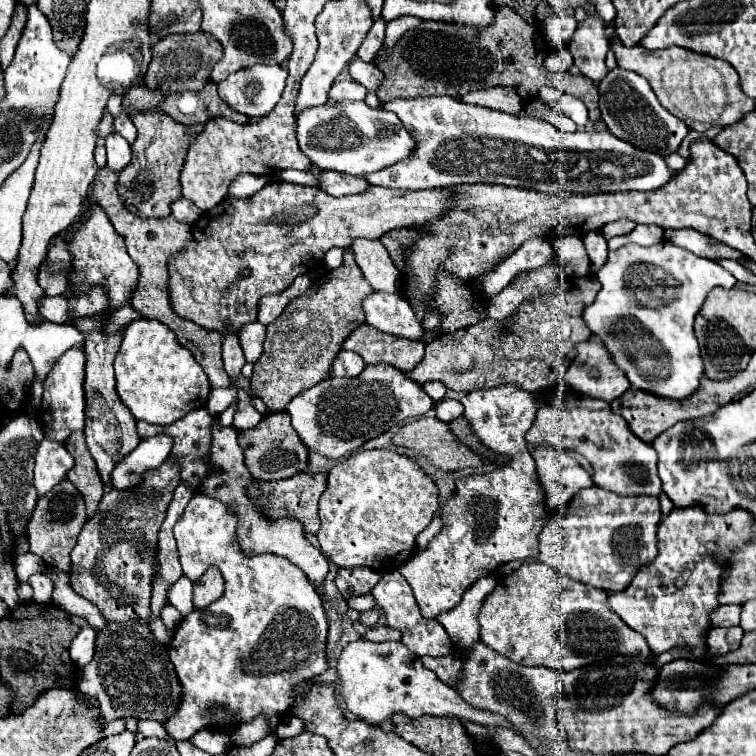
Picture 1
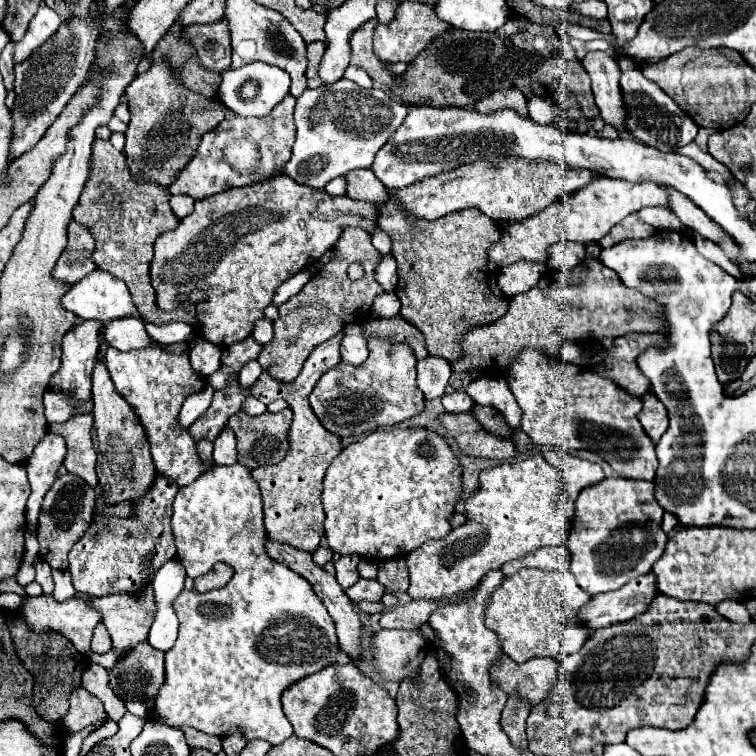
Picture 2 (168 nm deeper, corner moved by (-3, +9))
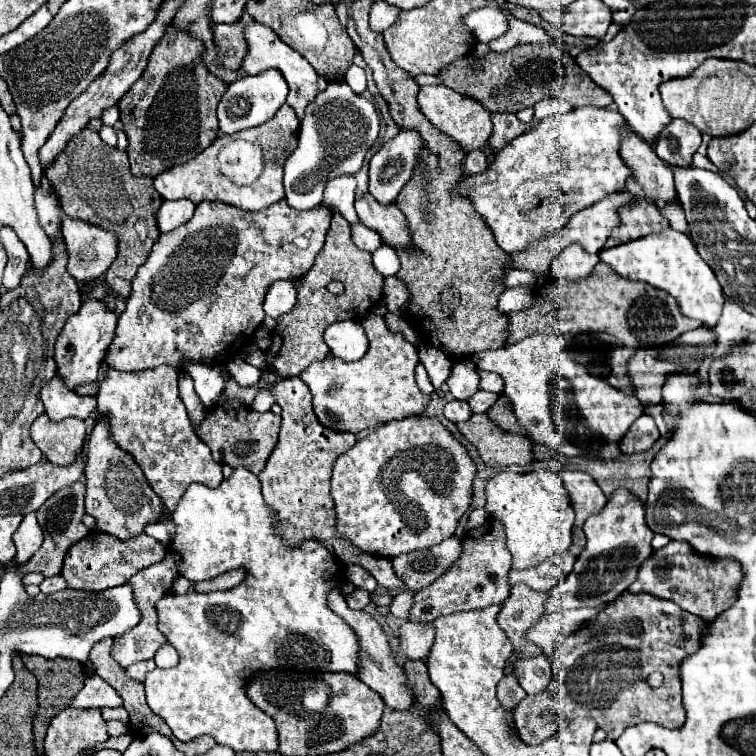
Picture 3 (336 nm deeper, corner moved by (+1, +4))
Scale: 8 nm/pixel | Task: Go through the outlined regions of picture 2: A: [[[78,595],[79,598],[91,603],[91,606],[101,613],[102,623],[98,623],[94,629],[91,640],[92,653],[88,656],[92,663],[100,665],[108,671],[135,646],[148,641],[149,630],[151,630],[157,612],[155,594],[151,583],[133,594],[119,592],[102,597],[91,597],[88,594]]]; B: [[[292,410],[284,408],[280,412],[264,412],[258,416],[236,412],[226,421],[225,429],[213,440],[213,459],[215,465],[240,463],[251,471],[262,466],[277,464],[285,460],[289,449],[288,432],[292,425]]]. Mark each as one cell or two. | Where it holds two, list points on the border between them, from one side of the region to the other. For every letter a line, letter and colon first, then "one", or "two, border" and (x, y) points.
A: two, border (102, 622), (110, 636), (110, 648), (104, 653), (92, 653)
B: two, border (225, 429), (228, 428), (235, 437), (237, 462)

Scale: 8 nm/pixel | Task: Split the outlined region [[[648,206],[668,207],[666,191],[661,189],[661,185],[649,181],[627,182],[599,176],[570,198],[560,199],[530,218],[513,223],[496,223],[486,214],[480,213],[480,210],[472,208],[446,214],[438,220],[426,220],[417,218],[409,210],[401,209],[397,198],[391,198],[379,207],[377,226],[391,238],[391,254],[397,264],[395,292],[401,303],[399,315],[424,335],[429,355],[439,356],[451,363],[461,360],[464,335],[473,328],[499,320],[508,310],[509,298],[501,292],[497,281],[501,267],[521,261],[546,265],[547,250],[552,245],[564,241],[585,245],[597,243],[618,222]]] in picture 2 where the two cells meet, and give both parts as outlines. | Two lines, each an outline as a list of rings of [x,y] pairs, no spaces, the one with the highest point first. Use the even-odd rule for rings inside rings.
[[[597,177],[588,186],[576,191],[570,198],[560,199],[541,212],[531,215],[521,222],[499,223],[500,241],[492,245],[488,252],[489,260],[498,267],[509,266],[516,262],[537,262],[546,265],[547,250],[552,245],[564,241],[593,244],[628,215],[637,213],[641,208],[652,206],[668,207],[666,191],[655,182],[627,182],[625,180]]]
[[[391,198],[379,207],[377,226],[391,238],[391,254],[397,264],[395,292],[401,303],[399,315],[424,335],[429,355],[439,356],[451,363],[461,360],[464,335],[473,328],[499,320],[508,310],[509,298],[501,292],[497,281],[501,267],[493,264],[488,256],[492,245],[500,241],[499,223],[472,208],[446,214],[438,220],[417,218],[409,210],[401,209],[397,198]]]

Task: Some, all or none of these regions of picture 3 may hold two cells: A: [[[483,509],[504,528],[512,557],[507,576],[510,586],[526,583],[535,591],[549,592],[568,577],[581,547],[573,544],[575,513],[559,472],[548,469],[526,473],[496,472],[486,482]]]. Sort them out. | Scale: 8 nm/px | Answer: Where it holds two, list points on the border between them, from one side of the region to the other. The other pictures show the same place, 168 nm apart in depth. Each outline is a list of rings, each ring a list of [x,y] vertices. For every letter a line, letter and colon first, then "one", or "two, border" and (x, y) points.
A: two, border (572, 543), (565, 550), (546, 558), (538, 564), (523, 569), (511, 570)

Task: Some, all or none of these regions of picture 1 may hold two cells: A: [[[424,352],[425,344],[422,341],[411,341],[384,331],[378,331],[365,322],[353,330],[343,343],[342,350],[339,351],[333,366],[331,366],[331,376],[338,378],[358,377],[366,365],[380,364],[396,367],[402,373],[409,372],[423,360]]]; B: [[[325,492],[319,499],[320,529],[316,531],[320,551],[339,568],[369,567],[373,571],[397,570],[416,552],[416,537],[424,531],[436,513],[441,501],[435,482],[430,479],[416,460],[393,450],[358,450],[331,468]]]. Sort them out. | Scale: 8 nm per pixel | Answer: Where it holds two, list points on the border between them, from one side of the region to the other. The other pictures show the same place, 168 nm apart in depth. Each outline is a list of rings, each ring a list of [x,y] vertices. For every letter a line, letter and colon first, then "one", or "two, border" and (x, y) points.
A: two, border (342, 350), (347, 349), (356, 352), (366, 364)
B: one

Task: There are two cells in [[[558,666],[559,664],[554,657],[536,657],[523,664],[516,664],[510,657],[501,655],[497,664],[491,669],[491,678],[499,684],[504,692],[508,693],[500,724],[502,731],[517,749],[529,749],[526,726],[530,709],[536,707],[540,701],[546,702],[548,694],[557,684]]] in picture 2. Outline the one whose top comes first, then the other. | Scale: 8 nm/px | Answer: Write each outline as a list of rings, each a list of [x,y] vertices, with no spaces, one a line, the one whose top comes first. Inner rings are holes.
[[[501,655],[491,669],[491,678],[508,695],[518,693],[536,707],[538,702],[546,702],[548,694],[557,684],[558,666],[554,657],[536,657],[516,664],[510,657]]]
[[[518,693],[509,694],[502,710],[500,724],[502,731],[517,749],[529,749],[526,734],[527,718],[532,703]]]

